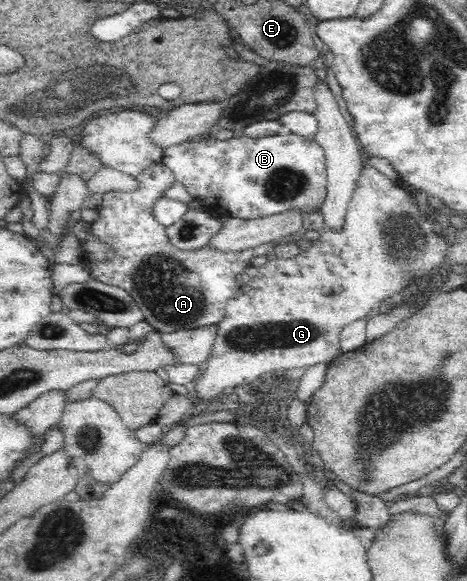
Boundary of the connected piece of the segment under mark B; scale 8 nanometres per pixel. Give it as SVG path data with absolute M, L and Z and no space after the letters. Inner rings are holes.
M283 131L274 136L250 138L246 135L219 140L211 135L202 141L186 141L165 148L164 163L174 174L175 180L186 187L193 198L215 209L221 215L250 220L298 211L302 216L320 212L327 195L327 170L323 148L311 138Z

